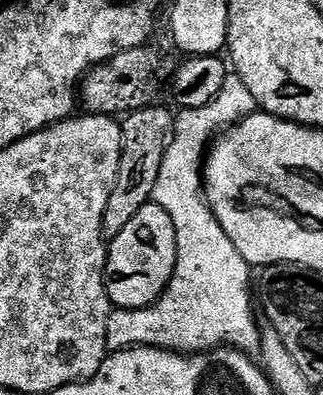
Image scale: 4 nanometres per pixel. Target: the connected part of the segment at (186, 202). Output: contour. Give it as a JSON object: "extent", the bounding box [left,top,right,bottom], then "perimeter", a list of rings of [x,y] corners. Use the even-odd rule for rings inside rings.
{"extent":[106,72,260,356],"perimeter":[[[230,72],[218,95],[208,104],[198,108],[179,109],[174,119],[174,130],[170,133],[170,143],[160,164],[160,176],[156,176],[153,205],[164,208],[172,216],[172,228],[176,228],[176,268],[169,284],[158,299],[150,306],[139,310],[111,309],[106,333],[107,351],[129,350],[131,346],[154,346],[157,350],[172,350],[183,354],[197,354],[203,350],[214,350],[218,346],[233,346],[251,356],[260,351],[260,324],[254,320],[256,302],[252,297],[252,278],[250,263],[236,252],[236,244],[228,240],[228,232],[220,228],[220,220],[212,212],[206,199],[204,185],[204,163],[208,147],[216,135],[228,126],[235,126],[240,120],[255,113],[258,102],[248,92],[244,80]]]}

